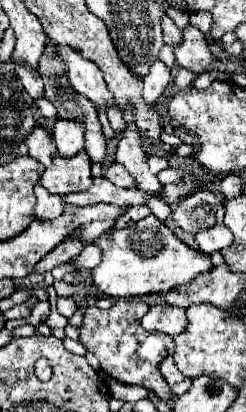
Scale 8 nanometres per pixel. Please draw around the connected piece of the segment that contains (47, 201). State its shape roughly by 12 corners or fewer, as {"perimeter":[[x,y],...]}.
{"perimeter":[[41,182],[35,184],[35,214],[51,220],[63,214],[61,196],[47,192]]}

